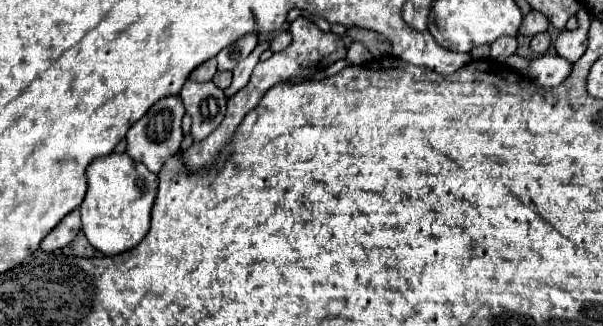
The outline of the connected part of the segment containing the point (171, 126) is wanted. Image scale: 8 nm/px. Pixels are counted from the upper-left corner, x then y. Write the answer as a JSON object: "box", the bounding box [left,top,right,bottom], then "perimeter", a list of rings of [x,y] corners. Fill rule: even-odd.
{"box":[127,95,185,173],"perimeter":[[[169,95],[159,99],[129,131],[127,131],[127,155],[133,157],[139,163],[145,163],[149,171],[159,173],[165,159],[171,157],[173,153],[179,151],[181,139],[183,139],[183,131],[181,131],[181,119],[185,115],[185,107],[181,103],[179,97]]]}

